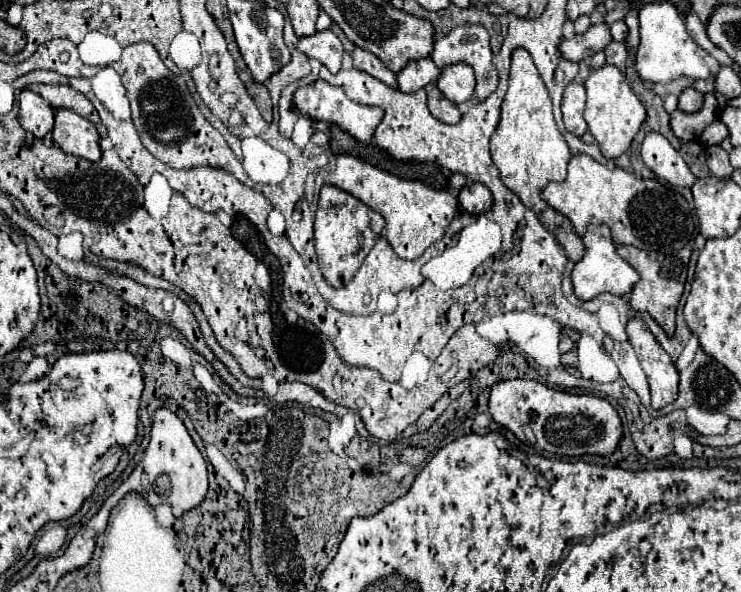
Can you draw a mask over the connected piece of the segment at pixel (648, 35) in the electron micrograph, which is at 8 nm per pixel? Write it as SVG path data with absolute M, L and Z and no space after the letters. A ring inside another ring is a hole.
M663 1L663 3L649 3L639 9L639 33L641 43L637 47L637 63L635 69L643 81L651 83L667 83L677 77L691 77L691 79L707 79L717 75L719 63L707 51L703 51L685 29L685 23L677 9Z

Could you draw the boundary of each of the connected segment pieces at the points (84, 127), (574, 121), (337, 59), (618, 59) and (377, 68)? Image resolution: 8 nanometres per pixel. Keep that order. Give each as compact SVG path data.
M59 109L55 115L53 141L69 155L83 157L87 161L99 161L99 133L97 127L71 109Z
M569 83L563 93L563 121L567 131L577 137L587 133L583 109L585 109L585 87L581 83Z
M331 29L317 31L315 35L309 35L309 37L301 37L297 49L307 57L321 61L331 73L337 73L341 69L343 45Z
M611 41L611 43L605 47L605 55L607 55L607 63L609 63L609 65L615 65L619 71L625 71L627 49L625 49L623 43Z
M355 47L349 55L351 55L353 65L355 65L357 69L361 69L361 71L365 71L365 73L373 75L375 79L383 81L383 83L385 83L385 85L389 85L389 87L397 87L395 73L393 73L393 71L389 71L389 69L379 61L379 57L377 57L377 55L373 55L373 53L369 53L369 51L361 49L361 47Z

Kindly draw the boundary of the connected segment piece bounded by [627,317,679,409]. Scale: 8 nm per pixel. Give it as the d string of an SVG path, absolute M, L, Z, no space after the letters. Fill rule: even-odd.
M637 317L629 319L627 335L649 379L653 409L661 409L673 403L677 399L679 373L671 357L665 353L665 349L661 349L659 341L653 337L653 333L649 331L643 319L637 319Z

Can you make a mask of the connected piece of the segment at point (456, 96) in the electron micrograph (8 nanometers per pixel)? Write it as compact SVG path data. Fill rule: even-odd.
M453 63L441 69L437 79L437 89L455 103L469 101L475 89L475 75L467 63Z

